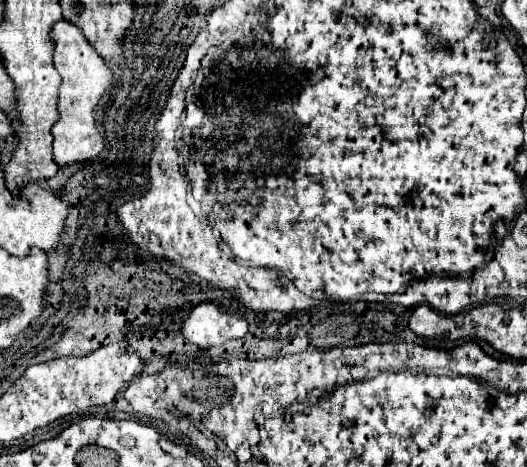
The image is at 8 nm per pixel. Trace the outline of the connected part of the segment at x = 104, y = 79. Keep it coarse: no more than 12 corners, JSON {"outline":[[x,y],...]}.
{"outline":[[52,27],[62,75],[53,125],[58,165],[104,147],[94,109],[112,73],[82,29]]}

